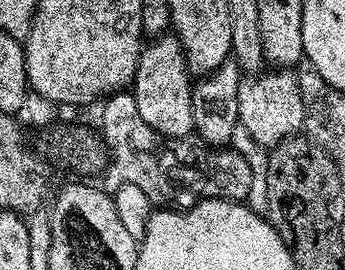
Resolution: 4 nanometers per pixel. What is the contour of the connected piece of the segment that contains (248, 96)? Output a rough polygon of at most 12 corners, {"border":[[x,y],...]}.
{"border":[[296,73],[242,77],[239,124],[266,148],[305,125]]}

